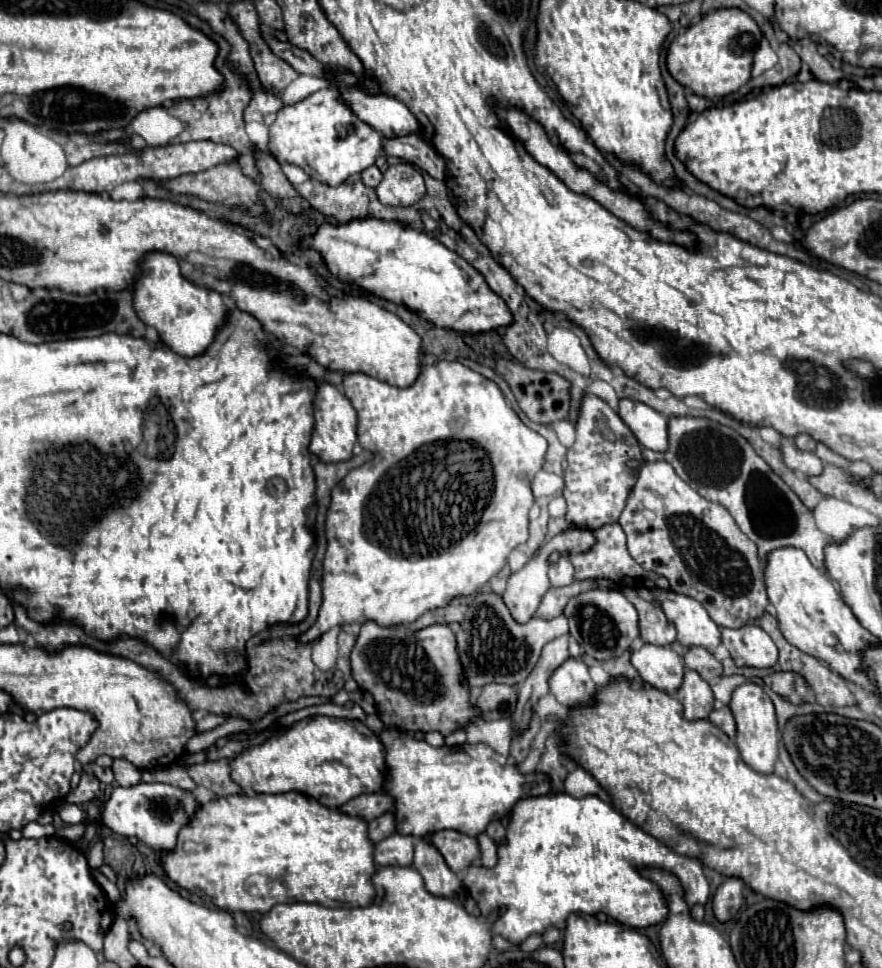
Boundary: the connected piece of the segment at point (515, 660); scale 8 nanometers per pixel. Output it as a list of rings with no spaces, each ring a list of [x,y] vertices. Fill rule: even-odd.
[[[478,593],[468,605],[466,617],[462,621],[462,631],[458,637],[458,653],[464,667],[464,677],[472,689],[484,687],[488,683],[506,683],[520,685],[534,665],[546,643],[568,633],[566,617],[540,619],[532,617],[526,625],[520,625],[512,619],[504,601],[496,593]]]

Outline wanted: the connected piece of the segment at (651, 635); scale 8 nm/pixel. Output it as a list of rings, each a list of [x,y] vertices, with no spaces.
[[[622,587],[626,599],[636,607],[640,617],[640,637],[644,643],[670,645],[676,639],[676,629],[666,621],[660,607],[642,599],[632,587]]]

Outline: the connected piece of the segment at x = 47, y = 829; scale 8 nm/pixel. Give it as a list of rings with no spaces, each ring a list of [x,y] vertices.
[[[34,823],[34,829],[32,829],[32,835],[34,835],[34,837],[26,837],[26,827],[22,829],[22,835],[24,835],[24,838],[32,839],[50,837],[50,835],[56,835],[56,827],[54,827],[54,825],[38,825],[38,823]]]

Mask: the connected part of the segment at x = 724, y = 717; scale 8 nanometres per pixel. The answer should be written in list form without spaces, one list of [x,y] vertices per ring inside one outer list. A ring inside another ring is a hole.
[[[724,705],[722,709],[714,709],[708,719],[710,719],[714,725],[718,725],[730,739],[736,737],[736,721],[734,721],[734,717],[732,717],[730,707]]]

